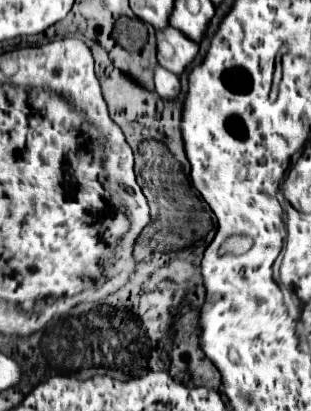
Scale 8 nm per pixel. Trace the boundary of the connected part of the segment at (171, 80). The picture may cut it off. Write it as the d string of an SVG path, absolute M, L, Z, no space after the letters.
M157 66L157 70L155 70L155 90L163 98L177 98L179 92L181 92L179 78L175 74L171 74L169 70Z

